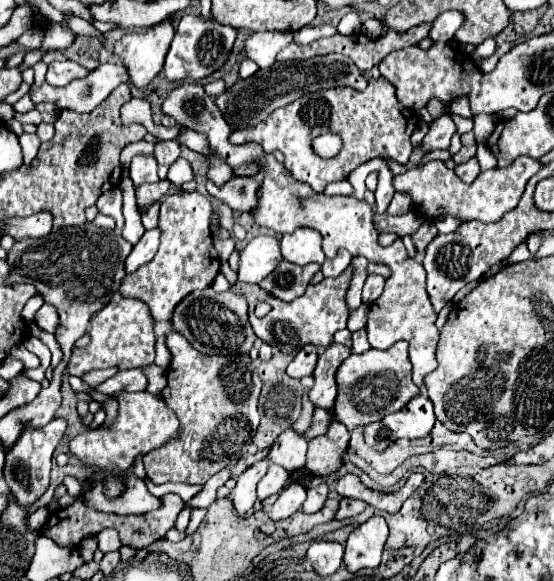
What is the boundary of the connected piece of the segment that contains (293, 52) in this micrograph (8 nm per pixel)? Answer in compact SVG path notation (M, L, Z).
M420 24L420 26L416 26L416 28L410 28L408 32L386 32L386 34L380 36L378 40L370 40L370 38L364 36L364 34L352 34L352 36L340 36L340 34L336 34L336 36L332 36L332 38L316 40L316 42L312 42L312 44L308 44L308 46L298 46L298 44L292 42L290 46L286 46L284 50L278 52L276 60L278 62L307 60L308 58L312 58L312 56L320 56L320 54L340 52L340 54L348 56L350 60L354 60L360 70L370 70L374 64L378 64L378 62L380 62L382 58L386 58L390 52L402 50L402 48L406 48L406 46L414 46L414 44L418 44L420 40L424 40L424 38L428 36L428 32L430 32L430 26L432 26L432 24Z

